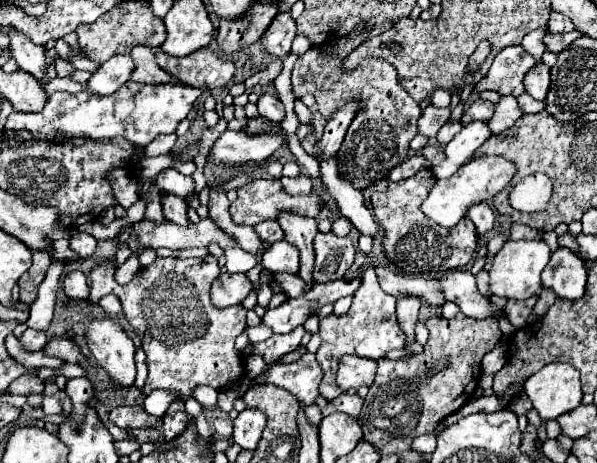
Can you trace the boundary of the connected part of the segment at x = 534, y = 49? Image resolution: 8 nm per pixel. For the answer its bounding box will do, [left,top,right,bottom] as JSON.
[521,26,548,65]

